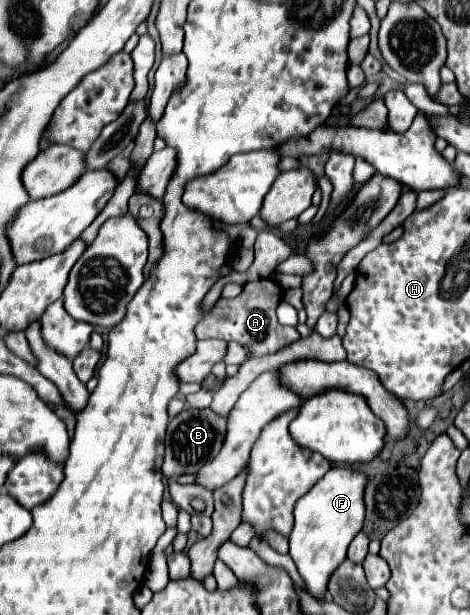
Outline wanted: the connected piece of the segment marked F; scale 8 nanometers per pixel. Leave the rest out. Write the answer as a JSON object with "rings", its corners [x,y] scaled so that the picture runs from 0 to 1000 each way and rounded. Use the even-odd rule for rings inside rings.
{"rings":[[[702,759],[702,766],[630,815],[626,860],[617,867],[617,906],[626,909],[664,967],[689,971],[698,938],[736,909],[736,893],[745,880],[774,854],[779,785],[783,776],[770,766],[745,759]]]}

